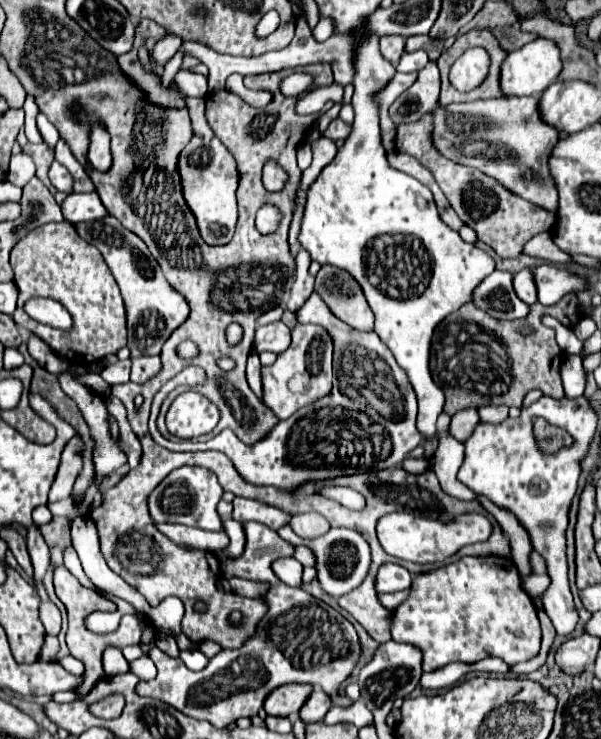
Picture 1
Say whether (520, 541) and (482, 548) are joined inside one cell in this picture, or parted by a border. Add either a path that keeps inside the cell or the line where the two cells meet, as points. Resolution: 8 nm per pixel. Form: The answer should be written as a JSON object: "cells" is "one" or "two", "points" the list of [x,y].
{"cells":"two","points":[[487,512],[494,515],[506,538],[508,538],[511,557]]}

